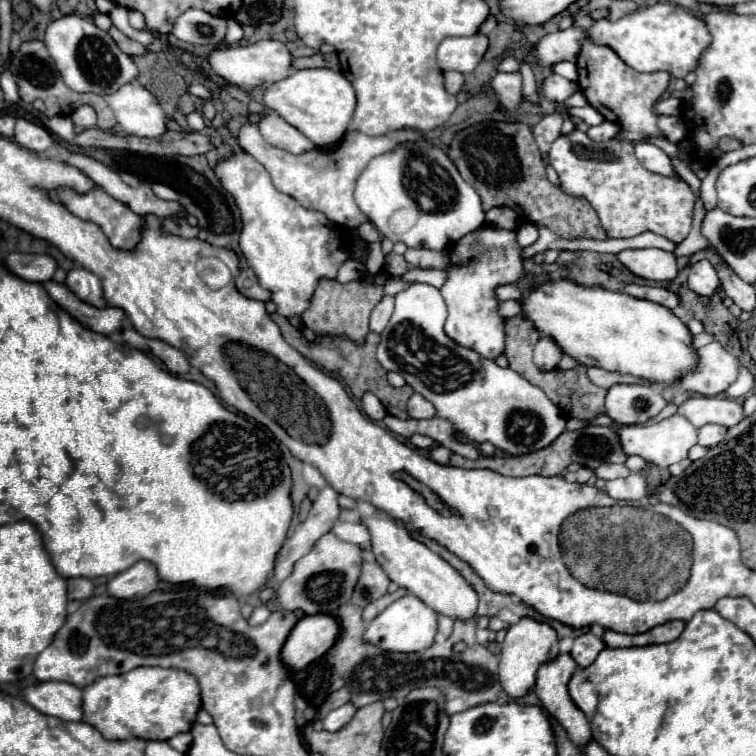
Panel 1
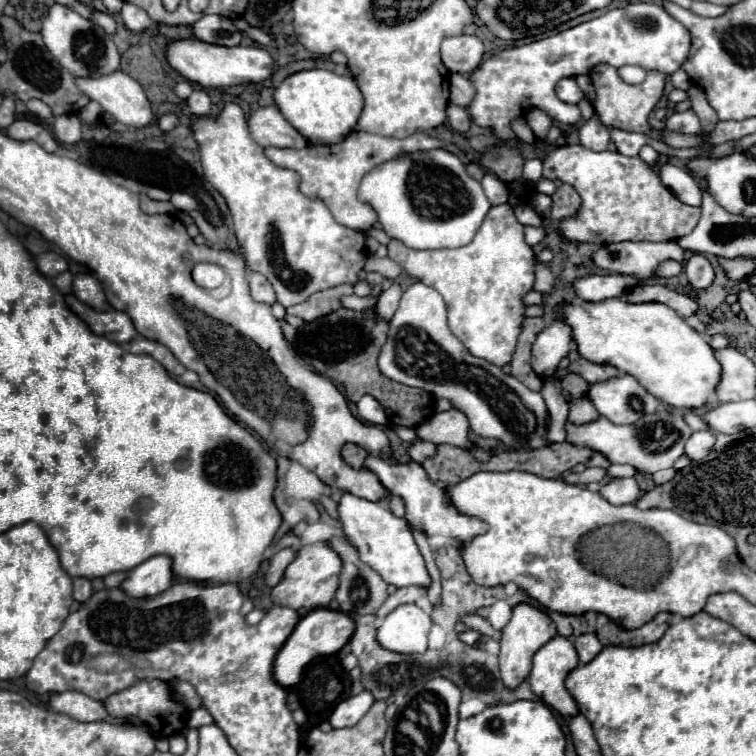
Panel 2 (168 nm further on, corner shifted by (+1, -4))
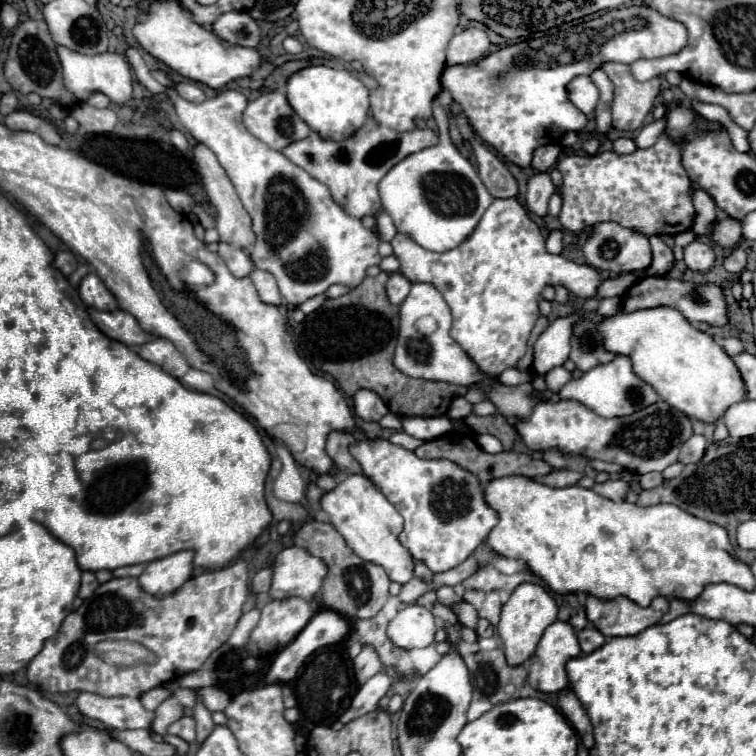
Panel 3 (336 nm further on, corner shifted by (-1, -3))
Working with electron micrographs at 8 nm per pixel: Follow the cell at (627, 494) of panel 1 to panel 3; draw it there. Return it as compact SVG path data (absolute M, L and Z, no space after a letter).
M616 479L616 481L606 481L606 483L596 483L594 491L610 501L624 501L626 493L630 491L630 485L624 479Z

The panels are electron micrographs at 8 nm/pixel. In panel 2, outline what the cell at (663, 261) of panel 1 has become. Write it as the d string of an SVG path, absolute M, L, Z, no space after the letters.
M676 240L666 242L612 242L592 254L598 268L616 274L632 274L640 280L654 278L656 266L664 260L684 260Z

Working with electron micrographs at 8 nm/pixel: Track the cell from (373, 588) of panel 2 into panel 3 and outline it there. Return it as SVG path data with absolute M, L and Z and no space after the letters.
M308 521L298 529L298 533L294 537L294 545L304 547L308 553L312 553L314 557L320 557L328 565L328 575L322 585L324 607L330 607L348 619L368 619L368 617L374 617L388 601L390 579L388 579L386 571L380 565L362 561L346 545L344 537L334 529L334 525Z

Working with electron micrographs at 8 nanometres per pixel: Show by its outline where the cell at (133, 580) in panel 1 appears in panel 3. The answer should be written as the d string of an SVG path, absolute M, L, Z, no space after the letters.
M178 551L168 557L150 561L144 573L138 577L142 591L150 595L168 595L176 591L184 581L190 579L192 567L192 551Z

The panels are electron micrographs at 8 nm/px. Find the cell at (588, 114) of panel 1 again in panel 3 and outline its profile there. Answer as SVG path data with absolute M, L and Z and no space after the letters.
M632 5L612 9L556 35L504 47L478 63L446 67L442 85L462 105L470 125L486 143L508 161L528 167L536 147L560 143L566 131L586 127L586 115L568 101L566 93L566 85L574 77L590 75L608 61L630 65L638 59L668 57L680 53L686 41L688 33L680 21L664 17L652 7Z

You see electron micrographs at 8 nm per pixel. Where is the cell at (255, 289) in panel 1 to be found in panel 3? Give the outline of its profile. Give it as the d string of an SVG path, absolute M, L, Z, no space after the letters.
M254 269L250 275L248 275L256 289L258 289L258 295L264 303L270 303L270 305L282 305L282 295L278 291L278 285L274 281L274 277L268 273L268 271L260 271L260 269Z

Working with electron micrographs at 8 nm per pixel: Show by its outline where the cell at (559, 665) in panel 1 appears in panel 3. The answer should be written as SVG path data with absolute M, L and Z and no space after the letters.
M556 621L546 627L530 657L530 685L542 693L558 695L568 687L566 661L580 655L576 631L570 623Z

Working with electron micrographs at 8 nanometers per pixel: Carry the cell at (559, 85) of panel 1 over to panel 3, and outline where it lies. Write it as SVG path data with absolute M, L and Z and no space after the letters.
M574 77L568 83L570 101L586 115L590 115L598 103L598 89L590 81L590 77Z

